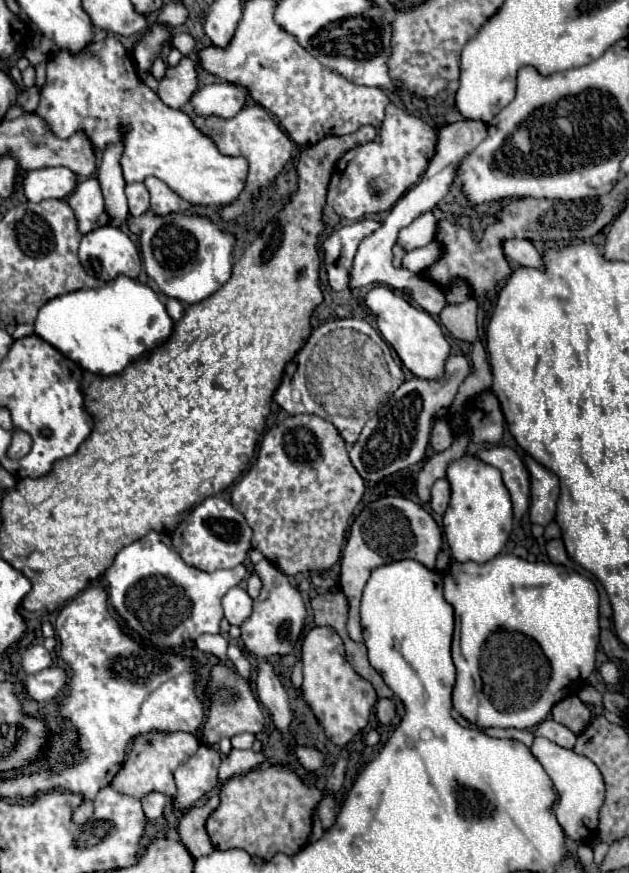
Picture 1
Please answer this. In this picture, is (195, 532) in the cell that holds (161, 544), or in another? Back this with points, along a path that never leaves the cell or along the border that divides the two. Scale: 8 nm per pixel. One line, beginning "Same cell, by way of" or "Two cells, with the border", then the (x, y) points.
Two cells, with the border (171, 535), (174, 550), (188, 566), (211, 573), (222, 569)

